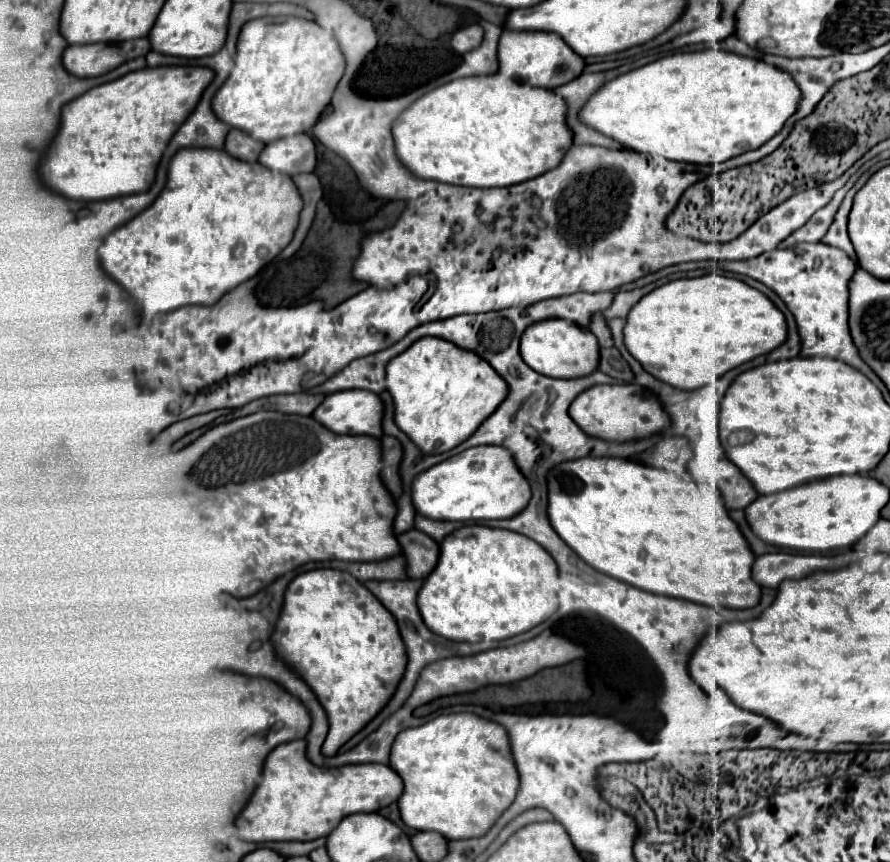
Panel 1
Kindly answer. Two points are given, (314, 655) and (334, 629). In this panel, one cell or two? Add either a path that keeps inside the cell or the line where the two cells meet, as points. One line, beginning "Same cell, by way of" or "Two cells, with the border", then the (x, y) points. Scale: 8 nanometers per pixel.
Same cell, by way of (324, 637)

